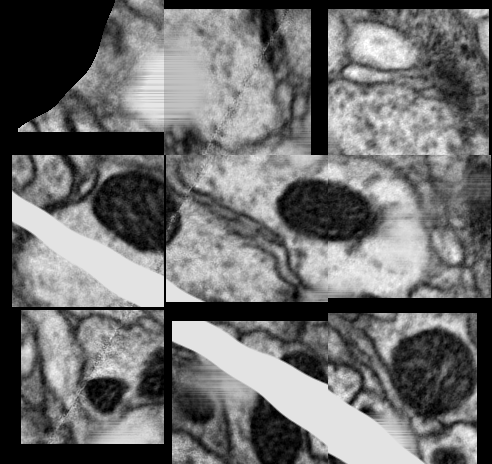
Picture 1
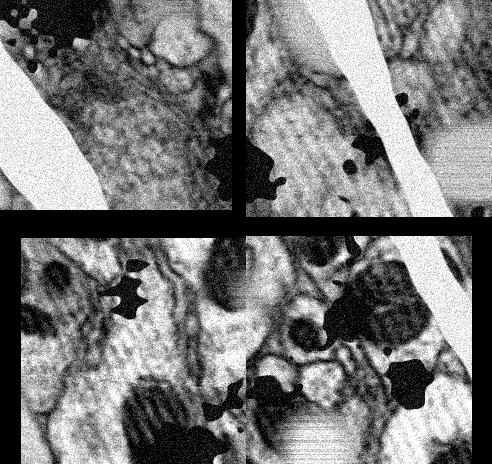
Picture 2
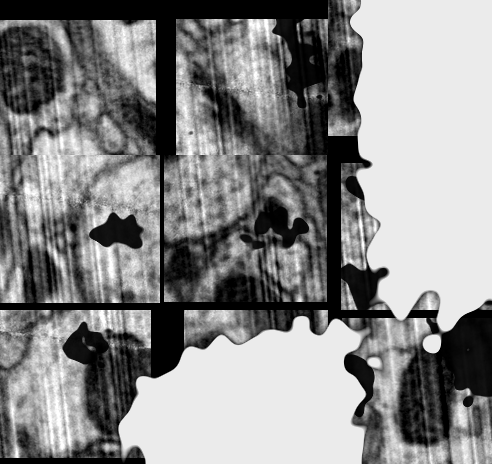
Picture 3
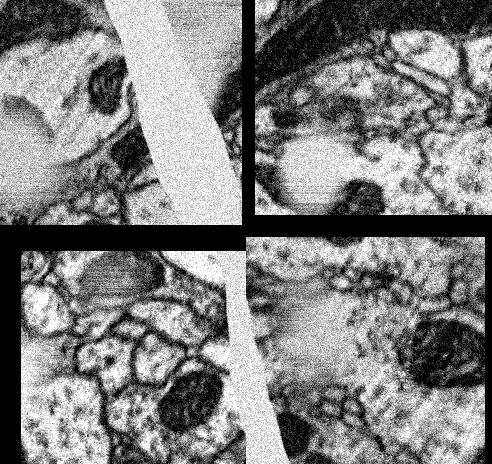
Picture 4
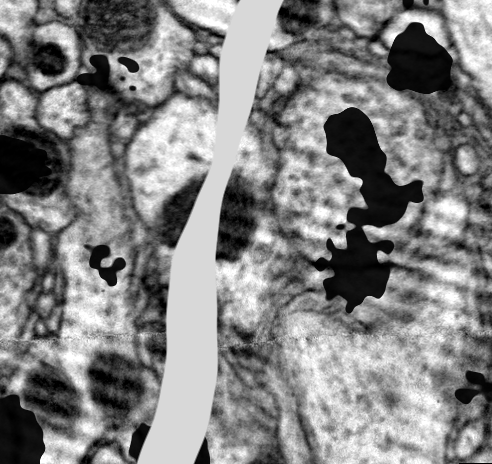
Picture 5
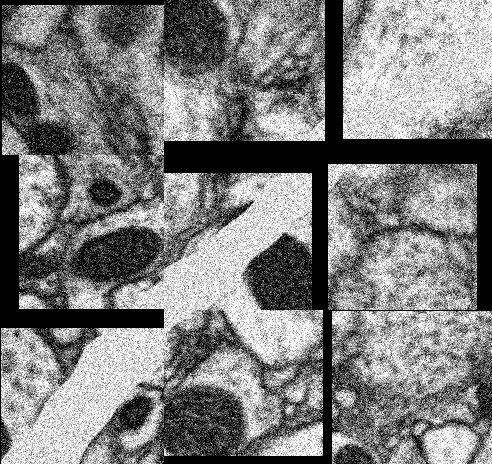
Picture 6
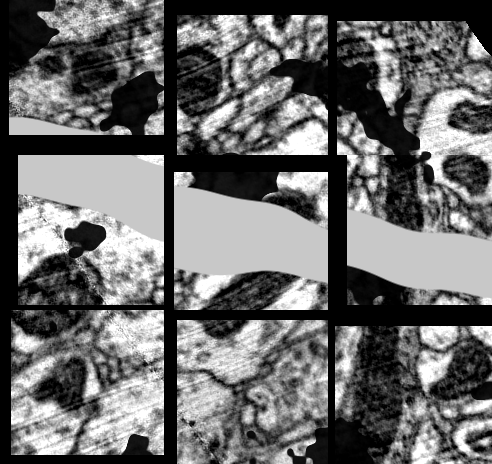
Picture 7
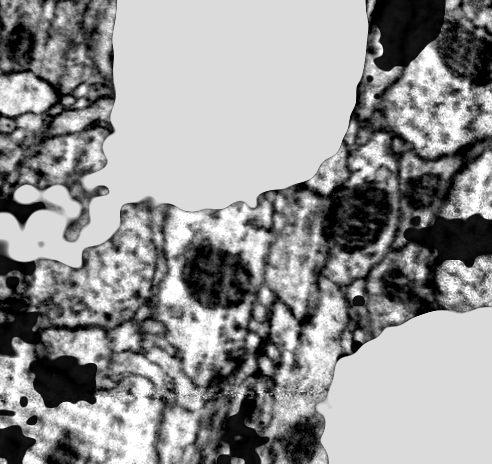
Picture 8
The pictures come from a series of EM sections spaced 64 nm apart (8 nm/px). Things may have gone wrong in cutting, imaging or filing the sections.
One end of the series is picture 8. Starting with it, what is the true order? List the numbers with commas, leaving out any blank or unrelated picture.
8, 5, 6, 2, 1, 3, 7, 4

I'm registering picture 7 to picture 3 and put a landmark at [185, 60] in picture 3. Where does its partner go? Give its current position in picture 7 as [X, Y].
[221, 428]

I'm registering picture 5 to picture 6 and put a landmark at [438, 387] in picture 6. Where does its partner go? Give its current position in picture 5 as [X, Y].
[392, 95]

